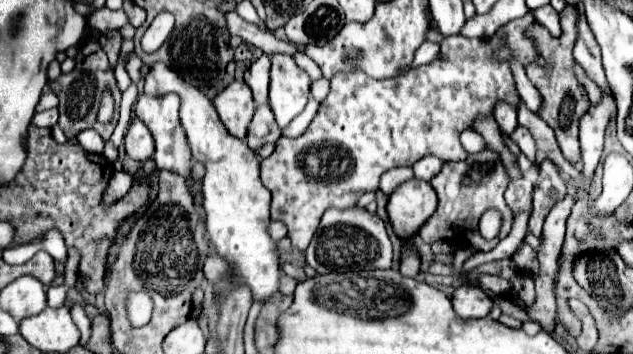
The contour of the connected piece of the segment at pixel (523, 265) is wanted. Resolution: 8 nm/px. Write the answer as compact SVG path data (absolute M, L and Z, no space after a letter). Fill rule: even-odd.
M523 244L515 256L513 262L517 264L517 268L521 270L529 270L533 276L539 274L539 260L537 260L537 248L531 248L529 244Z

